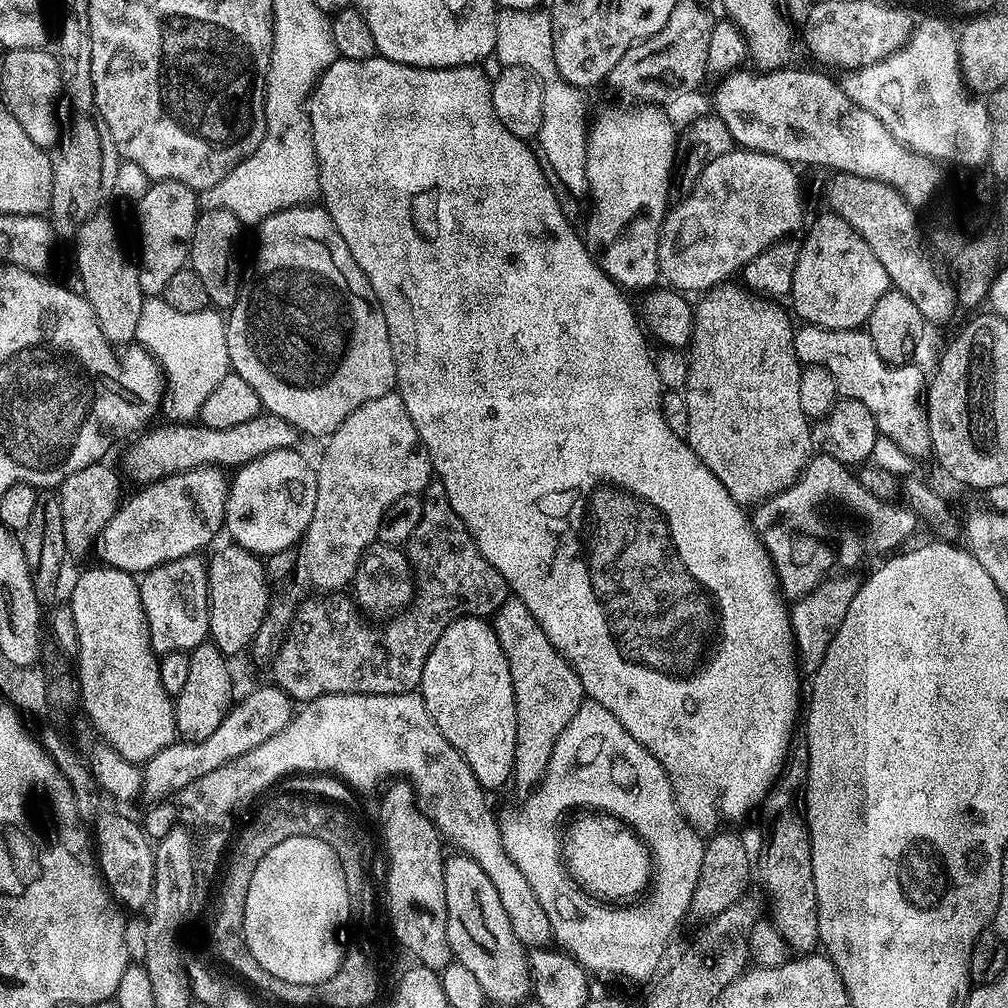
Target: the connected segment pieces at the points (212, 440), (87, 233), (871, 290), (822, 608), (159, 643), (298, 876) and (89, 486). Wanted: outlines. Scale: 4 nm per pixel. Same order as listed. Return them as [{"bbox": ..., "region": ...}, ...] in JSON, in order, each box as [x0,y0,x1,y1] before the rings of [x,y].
[{"bbox":[132,411,302,482],"region":[[[265,411],[250,418],[250,422],[241,422],[230,430],[214,430],[186,422],[176,422],[168,427],[172,428],[160,428],[148,433],[132,448],[132,464],[145,481],[153,482],[205,466],[235,470],[254,462],[254,458],[262,458],[262,454],[270,454],[270,450],[296,448],[302,440],[302,434],[293,424],[286,422],[286,418],[278,418],[273,412]]]},{"bbox":[75,214,146,346],"region":[[[98,214],[90,219],[75,237],[76,245],[76,268],[80,271],[80,284],[82,295],[90,302],[94,310],[94,318],[98,318],[98,326],[102,334],[112,346],[128,346],[136,339],[138,330],[138,318],[142,315],[142,306],[146,299],[142,286],[138,286],[138,267],[128,261],[124,248],[120,245],[120,236],[116,233],[116,224],[105,214]]]},{"bbox":[790,210,890,329],"region":[[[831,210],[825,211],[825,216],[820,216],[807,229],[808,237],[804,244],[799,245],[798,266],[794,266],[794,282],[790,293],[792,300],[791,311],[801,316],[804,324],[817,324],[819,328],[854,328],[859,329],[867,325],[871,311],[878,300],[890,289],[890,281],[882,262],[874,255],[874,250],[866,246],[866,238],[850,226],[840,216],[835,216]]]},{"bbox":[791,575,861,674],"region":[[[833,575],[791,605],[792,642],[801,673],[815,674],[822,658],[826,658],[826,650],[830,647],[830,642],[834,642],[834,634],[838,634],[838,626],[842,626],[842,618],[846,618],[846,610],[850,610],[850,602],[854,602],[854,594],[858,594],[861,586],[861,581],[852,576],[855,575]]]},{"bbox":[139,555,209,654],"region":[[[199,555],[178,558],[174,562],[166,562],[154,570],[143,573],[139,581],[140,597],[146,614],[146,622],[150,630],[152,649],[157,654],[165,652],[189,653],[198,645],[209,639],[208,634],[208,570],[205,561]]]},{"bbox":[244,836,350,984],"region":[[[289,836],[266,853],[254,870],[246,894],[244,940],[250,953],[264,970],[285,982],[321,984],[340,968],[342,947],[336,941],[336,931],[349,923],[350,903],[346,880],[338,855],[321,840]]]},{"bbox":[58,462,122,558],"region":[[[108,462],[82,466],[82,470],[74,470],[70,478],[66,478],[58,486],[58,495],[62,508],[62,523],[65,530],[67,555],[74,558],[88,548],[93,547],[96,535],[104,529],[106,522],[120,507],[122,496],[119,496],[120,480]]]}]

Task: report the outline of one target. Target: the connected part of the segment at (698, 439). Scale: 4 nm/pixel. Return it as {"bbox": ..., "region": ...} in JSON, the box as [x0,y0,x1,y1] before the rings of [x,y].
{"bbox":[682,286,814,506],"region":[[[717,286],[701,295],[695,305],[696,329],[692,335],[688,365],[690,374],[686,378],[686,386],[682,390],[686,398],[686,410],[690,410],[690,430],[686,437],[688,444],[698,454],[698,458],[726,486],[730,498],[741,506],[755,506],[771,496],[777,496],[782,490],[786,490],[800,477],[800,472],[806,467],[814,452],[814,428],[810,419],[802,412],[801,399],[799,397],[799,382],[802,371],[800,359],[796,357],[794,350],[794,324],[788,321],[789,313],[779,308],[779,303],[771,302],[766,298],[753,296],[729,286]]]}

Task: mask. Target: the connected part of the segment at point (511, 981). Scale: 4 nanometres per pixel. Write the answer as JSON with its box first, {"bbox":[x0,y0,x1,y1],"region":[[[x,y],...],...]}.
{"bbox":[444,854,532,1004],"region":[[[463,854],[445,855],[444,881],[446,882],[446,934],[448,945],[455,963],[469,967],[478,978],[485,997],[496,1004],[510,1004],[518,1000],[529,999],[532,992],[532,975],[528,969],[529,949],[518,938],[514,938],[514,929],[510,927],[510,918],[502,910],[502,901],[498,899],[498,890],[490,882],[490,874],[474,862],[474,858]]]}

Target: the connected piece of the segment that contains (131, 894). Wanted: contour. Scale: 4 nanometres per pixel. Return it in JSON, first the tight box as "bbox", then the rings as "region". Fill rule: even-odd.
{"bbox":[94,810,156,909],"region":[[[104,810],[95,817],[95,824],[94,851],[98,861],[98,871],[108,885],[109,892],[125,909],[147,909],[152,902],[156,857],[153,841],[149,840],[144,832],[141,821],[131,820],[120,812]]]}

